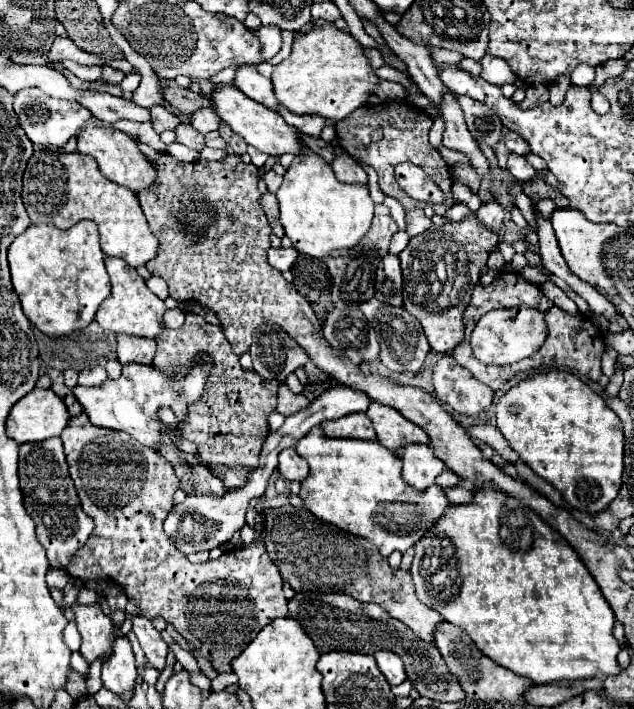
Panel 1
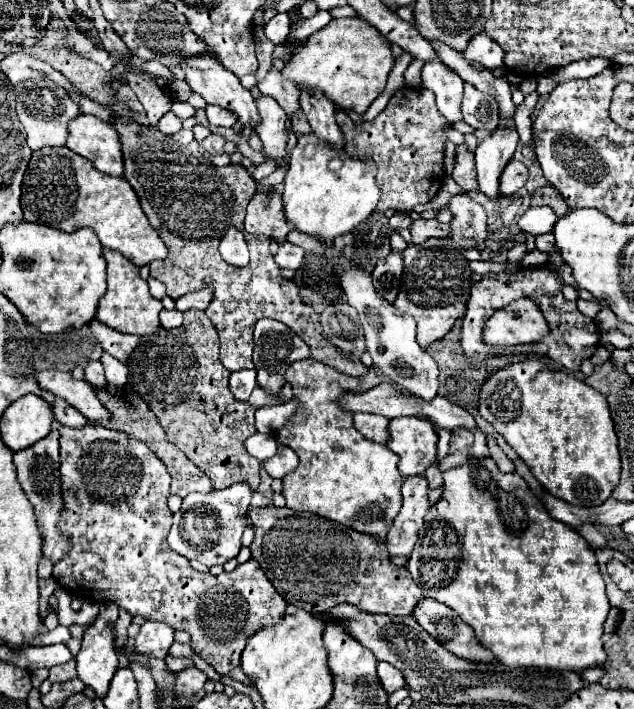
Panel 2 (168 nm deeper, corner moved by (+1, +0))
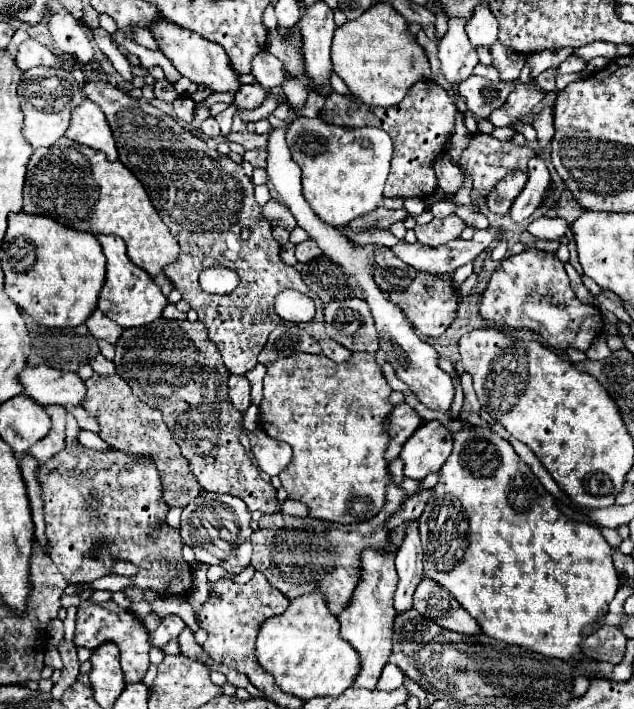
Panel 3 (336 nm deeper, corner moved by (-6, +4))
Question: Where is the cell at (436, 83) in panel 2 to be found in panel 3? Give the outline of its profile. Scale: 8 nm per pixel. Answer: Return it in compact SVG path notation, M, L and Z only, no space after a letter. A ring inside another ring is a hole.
M449 21L449 29L439 41L437 55L441 63L441 75L451 85L457 85L467 77L471 77L479 59L477 59L475 47L471 47L471 43L467 41L463 21Z

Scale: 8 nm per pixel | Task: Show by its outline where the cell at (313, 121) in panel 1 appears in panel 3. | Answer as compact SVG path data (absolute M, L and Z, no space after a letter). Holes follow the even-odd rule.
M261 51L255 59L253 59L253 69L251 73L257 77L257 81L267 87L269 91L283 87L283 83L287 81L287 71L285 65L271 55L269 51Z

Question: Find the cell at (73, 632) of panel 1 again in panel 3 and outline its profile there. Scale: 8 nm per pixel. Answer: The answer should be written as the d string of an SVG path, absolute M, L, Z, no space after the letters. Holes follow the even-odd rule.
M83 601L77 611L77 625L75 625L75 639L73 641L77 647L87 647L87 649L95 649L103 641L115 641L117 647L121 649L121 665L123 665L127 683L141 681L147 667L149 667L151 643L149 643L147 629L129 609L121 609L115 601L105 601L105 603Z

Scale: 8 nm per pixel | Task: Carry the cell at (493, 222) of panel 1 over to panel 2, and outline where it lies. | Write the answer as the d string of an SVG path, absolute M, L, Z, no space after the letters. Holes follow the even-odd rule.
M500 123L498 129L486 137L476 149L476 171L480 191L496 201L498 199L498 179L508 161L514 157L518 147L518 131L514 125Z

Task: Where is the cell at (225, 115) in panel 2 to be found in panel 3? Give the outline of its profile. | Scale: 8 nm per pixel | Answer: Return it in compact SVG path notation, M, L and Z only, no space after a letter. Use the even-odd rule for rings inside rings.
M259 83L243 85L241 91L237 91L233 105L237 107L237 111L251 111L251 109L257 109L265 101L267 95L269 91L263 89Z

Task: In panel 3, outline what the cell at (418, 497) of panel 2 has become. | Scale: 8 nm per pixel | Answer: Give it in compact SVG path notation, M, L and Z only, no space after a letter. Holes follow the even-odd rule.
M419 519L405 521L405 525L407 525L407 533L395 555L395 569L399 575L399 583L395 591L397 613L411 609L413 593L423 577L423 549L419 537Z

